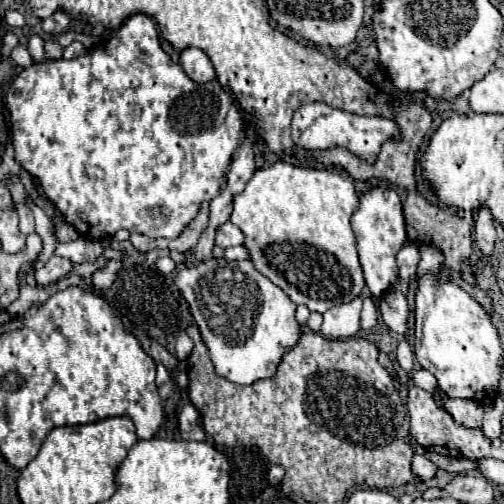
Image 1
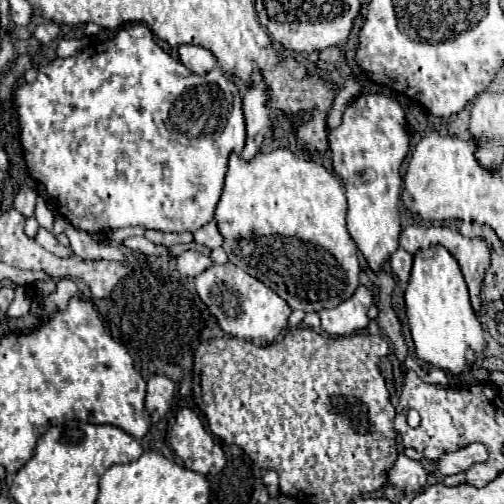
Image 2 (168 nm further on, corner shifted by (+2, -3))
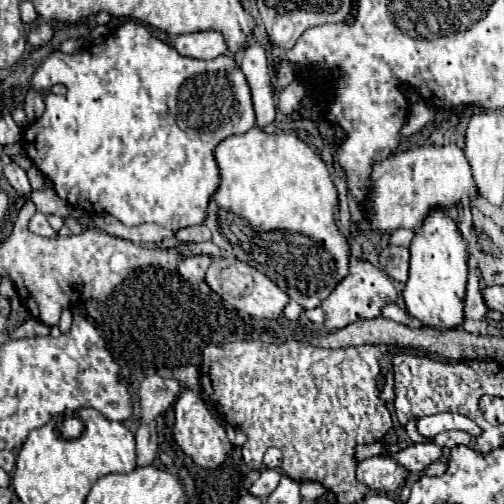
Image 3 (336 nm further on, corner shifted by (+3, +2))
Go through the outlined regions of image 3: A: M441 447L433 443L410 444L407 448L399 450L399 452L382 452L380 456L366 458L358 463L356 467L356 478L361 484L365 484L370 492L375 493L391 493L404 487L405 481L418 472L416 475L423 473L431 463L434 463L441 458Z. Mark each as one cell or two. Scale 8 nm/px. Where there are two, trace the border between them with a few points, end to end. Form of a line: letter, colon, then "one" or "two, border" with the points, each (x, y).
A: two, border (379, 456), (393, 458), (410, 475)

